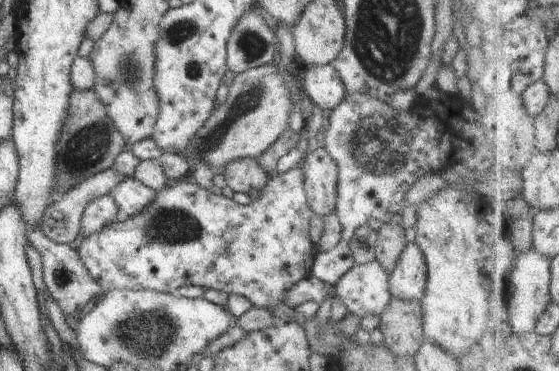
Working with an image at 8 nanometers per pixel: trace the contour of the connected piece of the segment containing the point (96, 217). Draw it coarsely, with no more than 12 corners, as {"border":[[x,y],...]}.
{"border":[[109,195],[91,200],[81,218],[82,235],[118,220]]}

